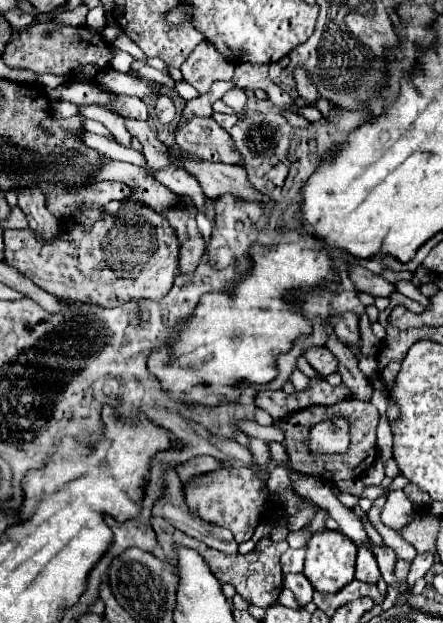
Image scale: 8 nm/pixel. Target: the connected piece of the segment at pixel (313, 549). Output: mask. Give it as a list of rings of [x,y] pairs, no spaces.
[[[317,531],[311,535],[307,543],[307,557],[305,557],[303,573],[317,591],[335,593],[337,589],[341,589],[353,579],[355,557],[357,557],[357,545],[347,535],[343,535],[341,531]]]

